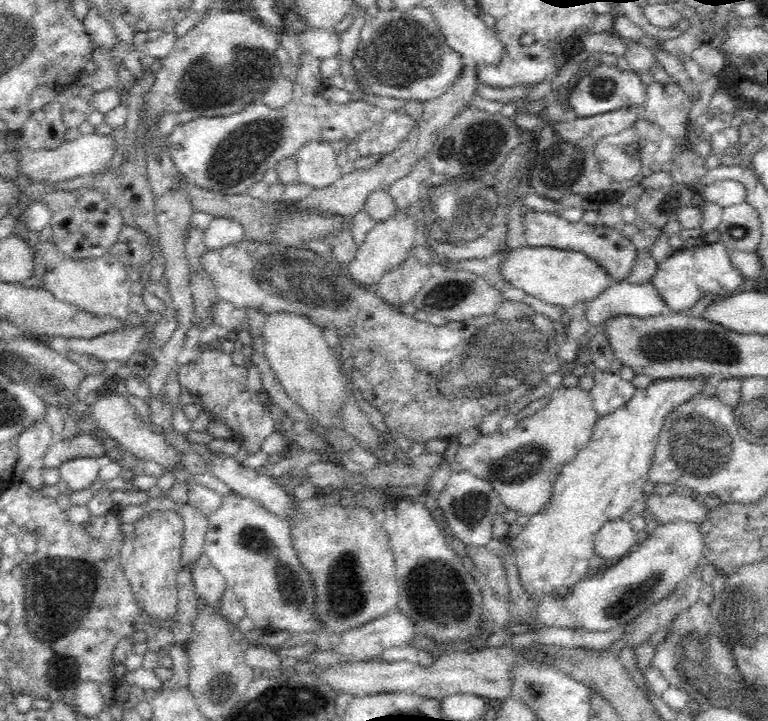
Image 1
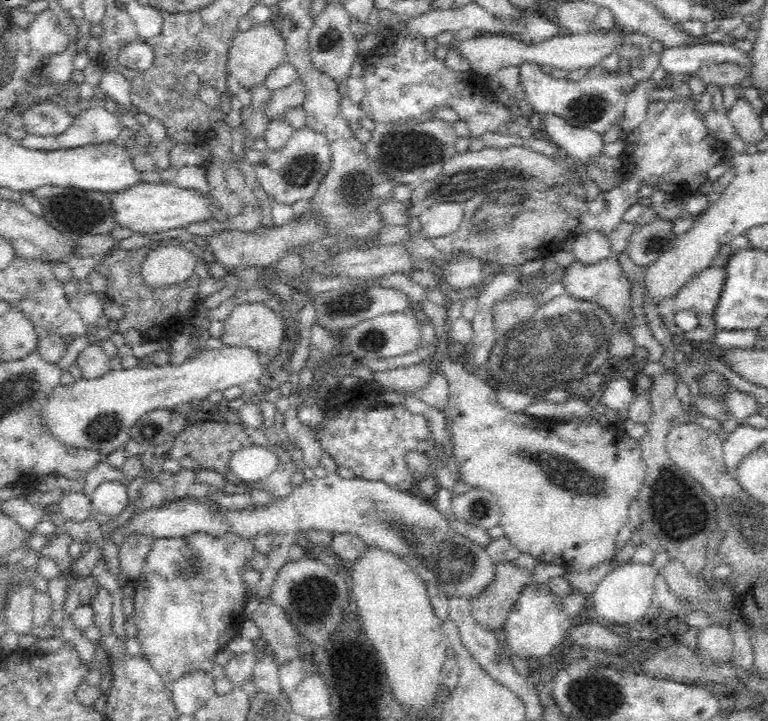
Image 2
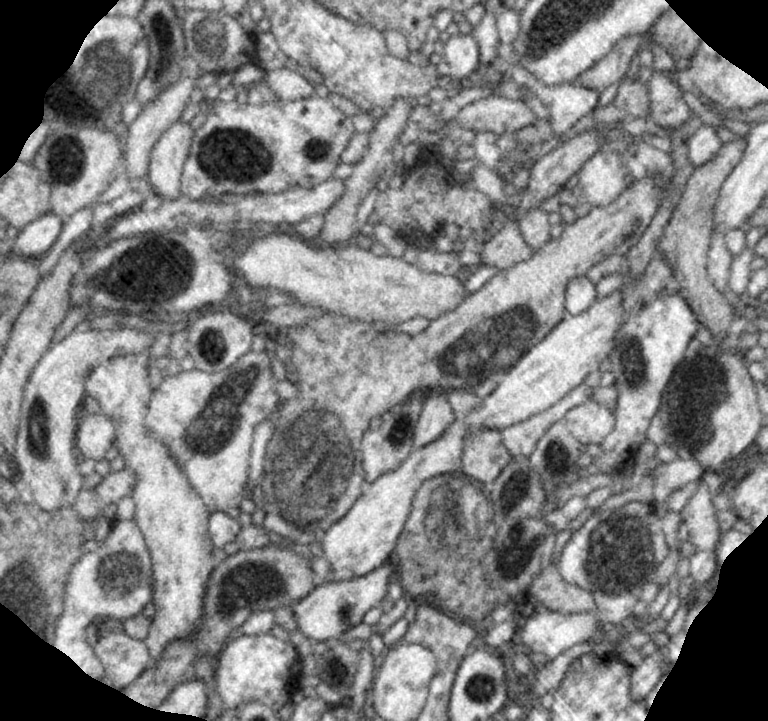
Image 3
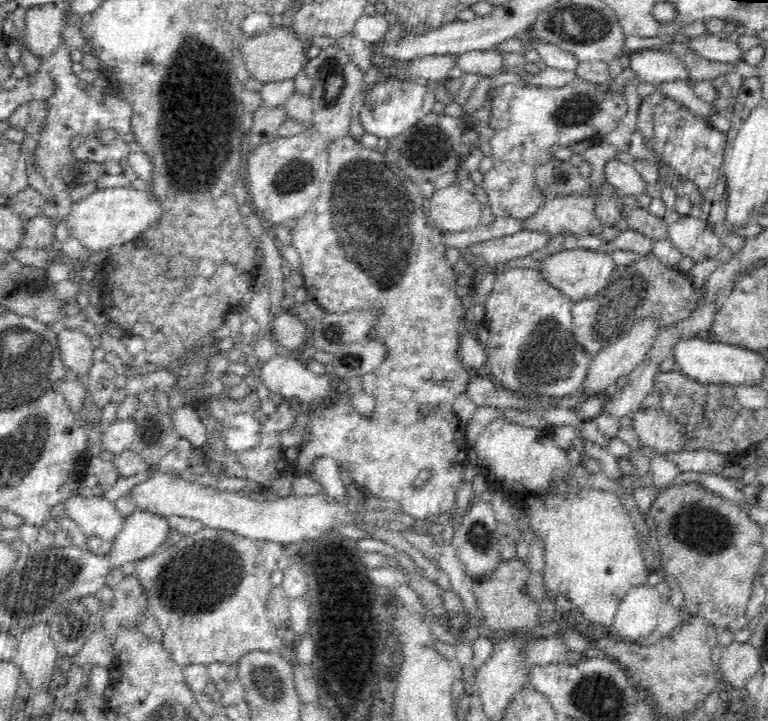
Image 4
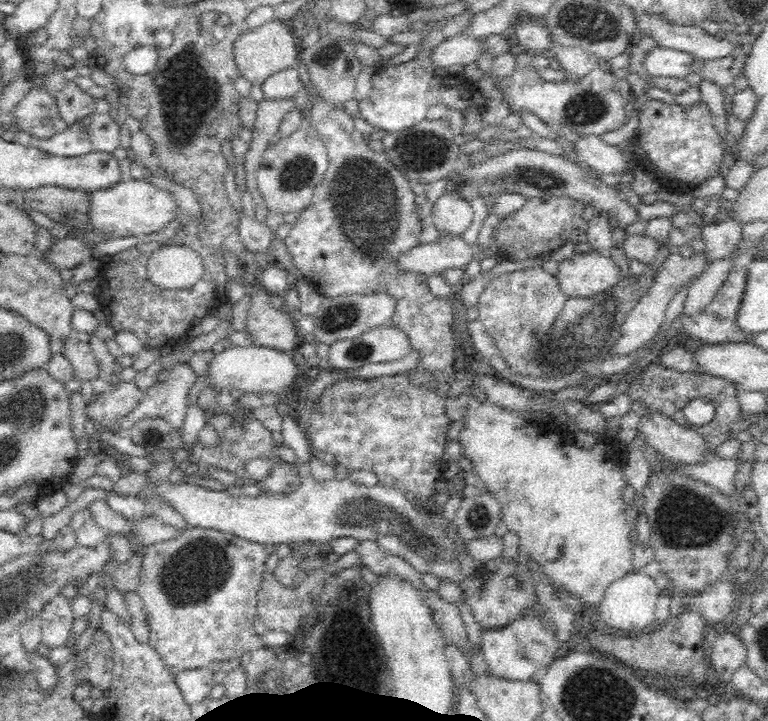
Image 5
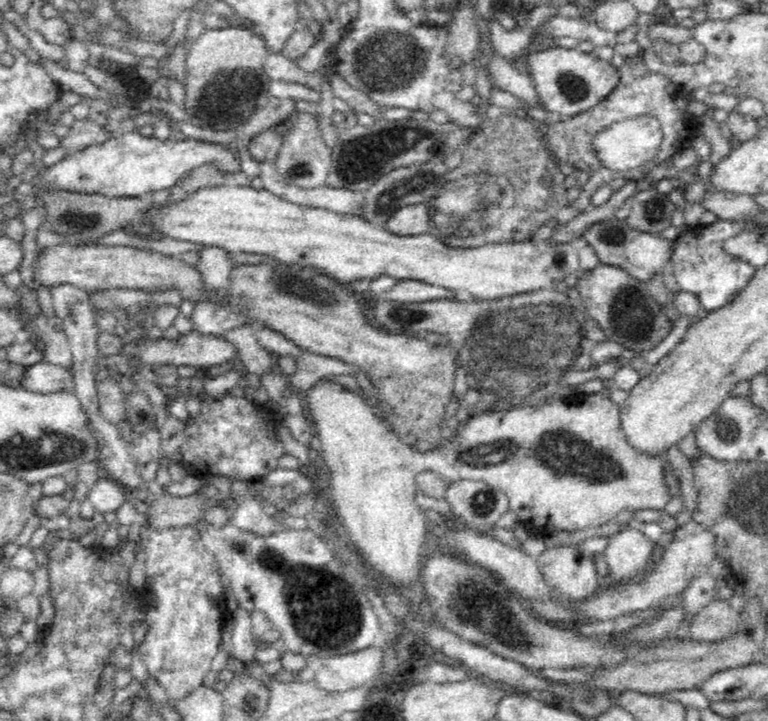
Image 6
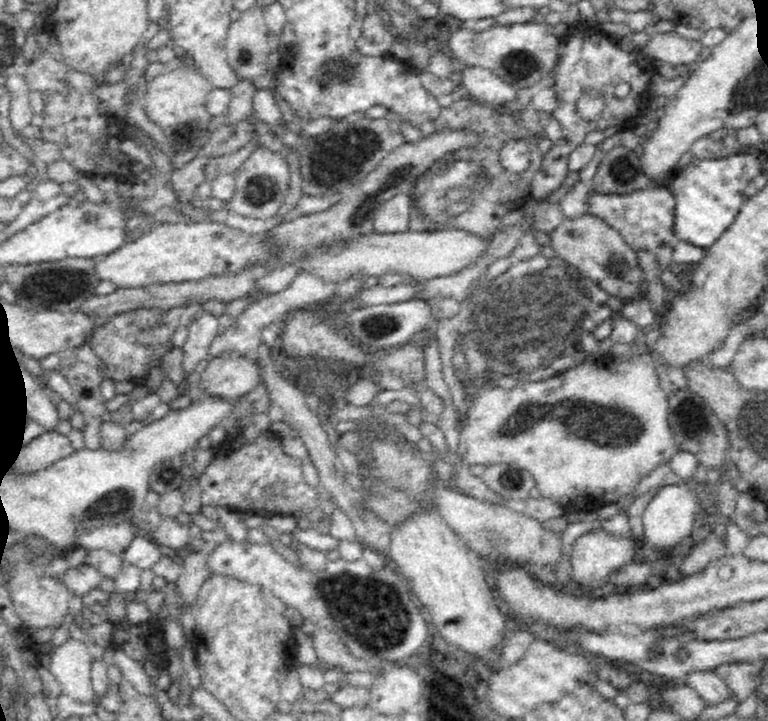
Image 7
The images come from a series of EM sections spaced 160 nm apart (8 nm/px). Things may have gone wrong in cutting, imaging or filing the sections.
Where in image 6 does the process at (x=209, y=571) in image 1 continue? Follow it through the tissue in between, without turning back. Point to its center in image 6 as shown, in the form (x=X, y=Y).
(x=244, y=644)

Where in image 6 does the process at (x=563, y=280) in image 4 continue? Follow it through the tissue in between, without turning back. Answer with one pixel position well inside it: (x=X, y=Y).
(x=621, y=307)

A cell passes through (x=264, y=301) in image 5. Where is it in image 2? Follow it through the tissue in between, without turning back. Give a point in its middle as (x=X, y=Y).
(x=256, y=327)

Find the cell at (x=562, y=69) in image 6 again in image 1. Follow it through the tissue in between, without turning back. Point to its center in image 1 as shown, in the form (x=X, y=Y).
(x=607, y=89)

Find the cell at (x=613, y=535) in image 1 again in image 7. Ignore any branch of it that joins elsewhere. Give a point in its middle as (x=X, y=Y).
(x=668, y=520)

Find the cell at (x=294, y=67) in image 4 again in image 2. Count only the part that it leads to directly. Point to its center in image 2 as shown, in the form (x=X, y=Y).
(x=254, y=54)

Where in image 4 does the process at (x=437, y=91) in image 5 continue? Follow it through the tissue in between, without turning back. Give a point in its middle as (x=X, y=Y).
(x=392, y=107)

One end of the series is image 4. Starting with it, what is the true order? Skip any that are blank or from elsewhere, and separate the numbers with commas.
4, 5, 2, 7, 6, 3, 1

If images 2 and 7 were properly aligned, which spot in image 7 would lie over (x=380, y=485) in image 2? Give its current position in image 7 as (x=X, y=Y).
(x=411, y=482)

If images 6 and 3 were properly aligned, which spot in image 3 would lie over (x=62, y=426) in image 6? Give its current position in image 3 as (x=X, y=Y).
(x=536, y=69)

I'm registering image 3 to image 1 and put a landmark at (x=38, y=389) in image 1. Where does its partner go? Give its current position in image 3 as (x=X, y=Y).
(x=564, y=64)

